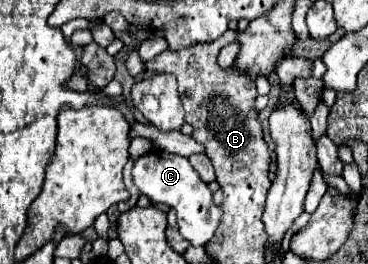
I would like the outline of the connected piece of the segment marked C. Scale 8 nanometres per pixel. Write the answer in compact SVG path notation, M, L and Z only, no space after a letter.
M151 151L141 155L133 165L133 183L137 189L149 197L151 203L165 203L177 211L179 233L191 243L203 247L215 233L221 217L221 209L213 203L209 187L191 167L187 157L171 155L167 151Z

